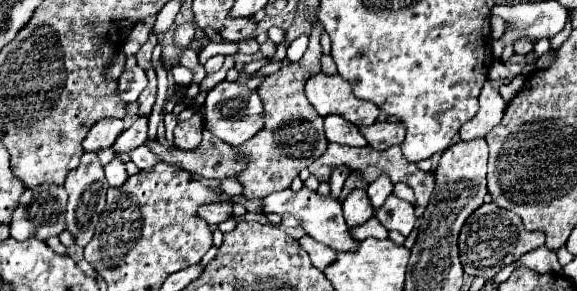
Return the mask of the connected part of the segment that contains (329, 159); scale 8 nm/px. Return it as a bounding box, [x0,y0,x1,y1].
[309,143,433,217]

